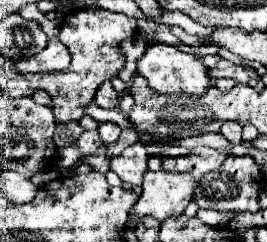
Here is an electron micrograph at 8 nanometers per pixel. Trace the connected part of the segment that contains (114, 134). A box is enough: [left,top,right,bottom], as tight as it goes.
[99,122,121,144]

